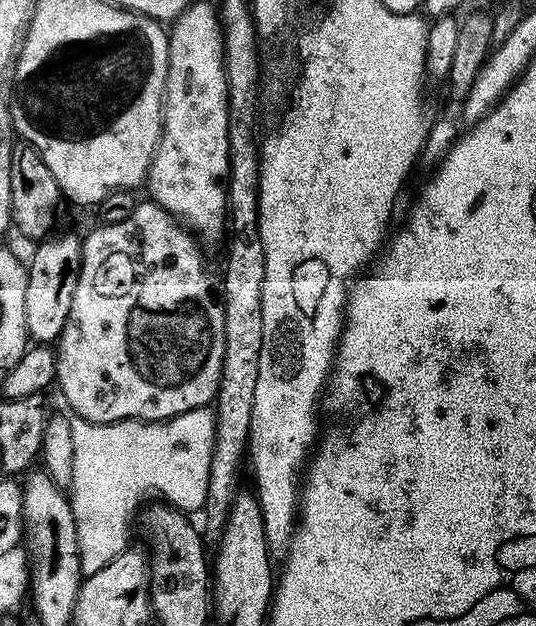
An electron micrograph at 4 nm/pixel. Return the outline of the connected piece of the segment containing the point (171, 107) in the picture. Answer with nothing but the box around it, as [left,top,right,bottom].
[147,2,228,241]

